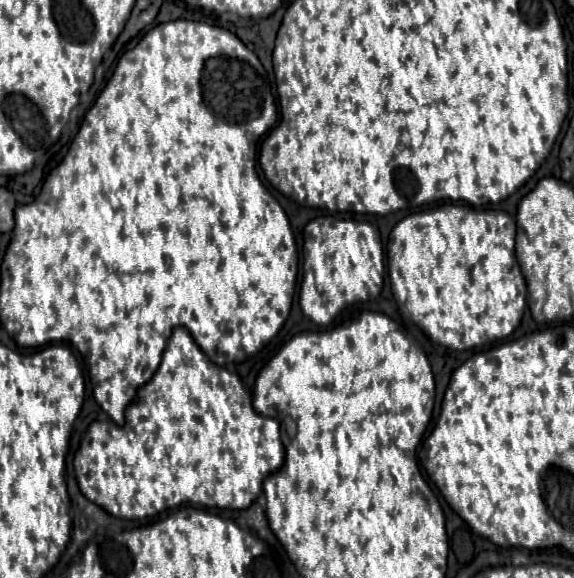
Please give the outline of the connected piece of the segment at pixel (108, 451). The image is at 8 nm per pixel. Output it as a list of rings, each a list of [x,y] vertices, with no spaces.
[[[179,326],[173,330],[155,376],[137,390],[135,400],[125,410],[125,424],[93,422],[81,438],[73,458],[81,492],[113,516],[129,520],[155,516],[179,504],[201,504],[207,508],[247,508],[261,492],[263,480],[281,468],[285,448],[279,438],[279,422],[257,414],[249,392],[237,374],[217,368]]]

